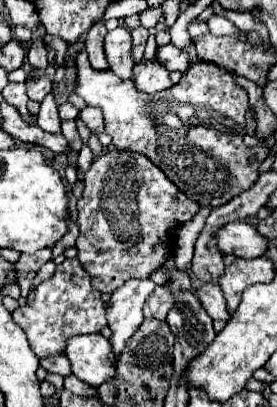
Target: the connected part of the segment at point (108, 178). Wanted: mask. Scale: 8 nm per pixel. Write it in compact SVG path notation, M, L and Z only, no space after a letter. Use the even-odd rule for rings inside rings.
M108 151L96 157L90 171L84 175L84 183L84 197L78 201L76 215L80 225L76 251L78 261L100 293L114 293L128 279L146 279L156 271L172 247L170 233L176 225L190 221L200 209L198 201L190 201L190 197L140 153ZM102 203L108 203L108 217Z

